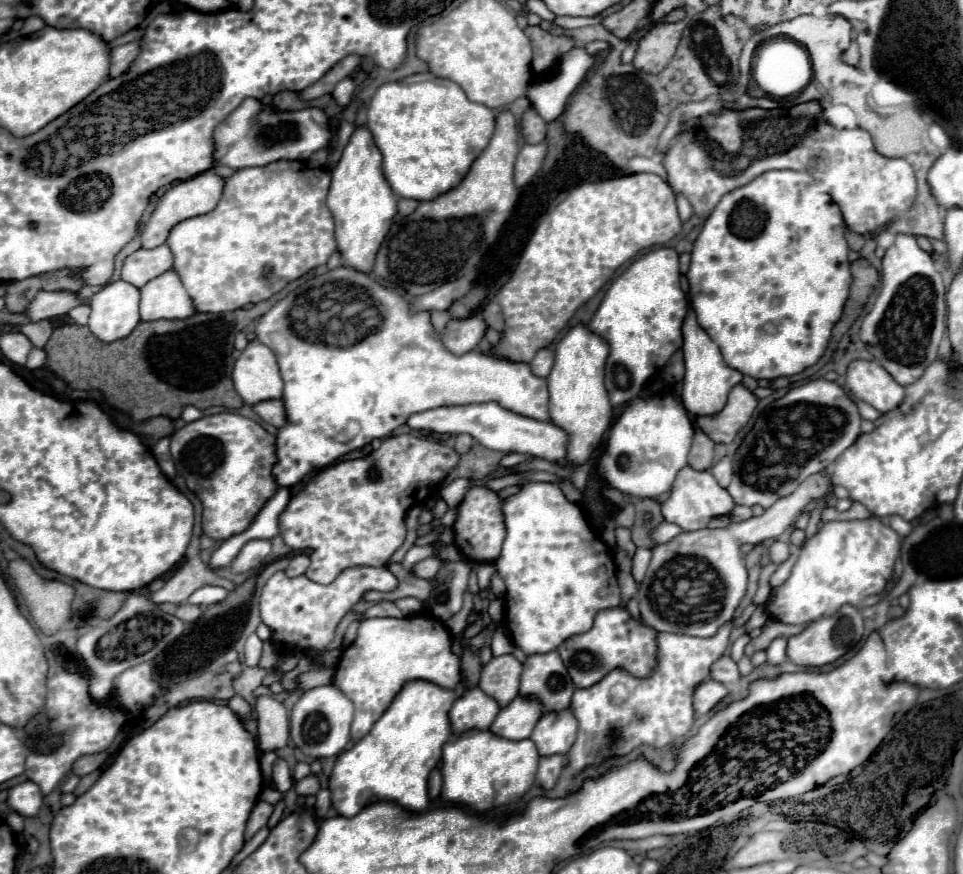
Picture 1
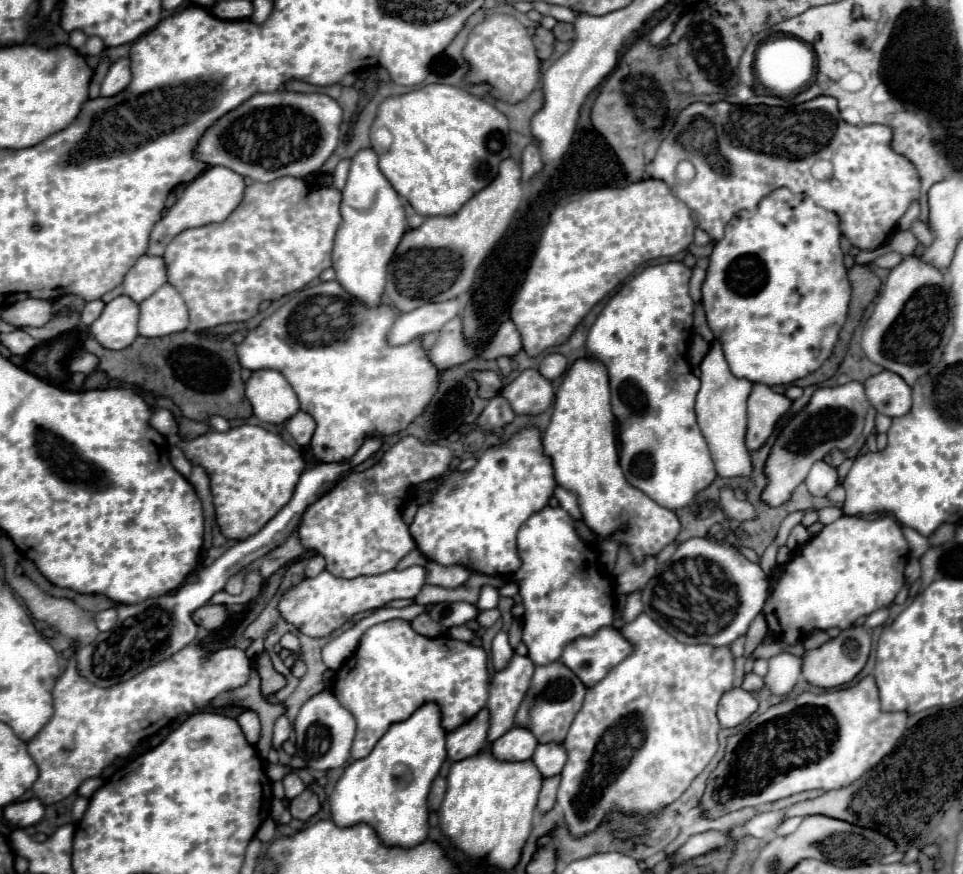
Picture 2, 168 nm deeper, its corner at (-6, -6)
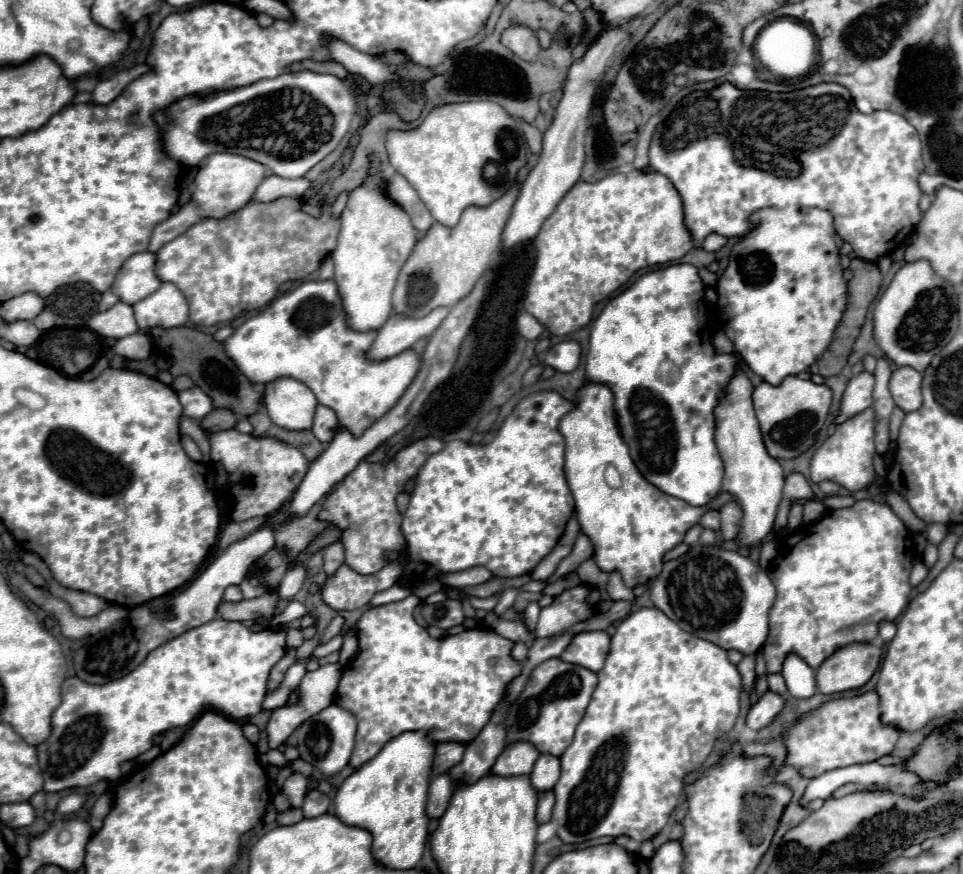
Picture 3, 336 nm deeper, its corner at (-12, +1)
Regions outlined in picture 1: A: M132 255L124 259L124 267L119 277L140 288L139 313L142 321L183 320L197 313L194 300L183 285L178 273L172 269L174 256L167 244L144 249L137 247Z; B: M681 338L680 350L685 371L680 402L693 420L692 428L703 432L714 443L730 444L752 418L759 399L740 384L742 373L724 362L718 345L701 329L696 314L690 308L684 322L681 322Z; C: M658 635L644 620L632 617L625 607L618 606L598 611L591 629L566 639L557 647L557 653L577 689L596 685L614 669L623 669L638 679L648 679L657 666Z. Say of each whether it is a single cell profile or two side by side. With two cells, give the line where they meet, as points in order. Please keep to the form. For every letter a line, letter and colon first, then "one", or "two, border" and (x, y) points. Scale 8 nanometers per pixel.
A: two, border (171, 269), (169, 268), (148, 280), (140, 288)
B: two, border (739, 384), (736, 384), (728, 392), (722, 408), (711, 414), (697, 415), (692, 419)
C: one

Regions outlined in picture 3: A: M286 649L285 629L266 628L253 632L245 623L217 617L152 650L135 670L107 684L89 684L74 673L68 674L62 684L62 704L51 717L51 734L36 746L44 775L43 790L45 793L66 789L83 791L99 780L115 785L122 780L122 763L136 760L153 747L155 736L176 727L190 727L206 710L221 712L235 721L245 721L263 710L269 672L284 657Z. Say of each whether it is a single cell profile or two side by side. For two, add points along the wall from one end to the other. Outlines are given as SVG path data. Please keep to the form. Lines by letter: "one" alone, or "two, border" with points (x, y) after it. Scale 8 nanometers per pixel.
A: one

